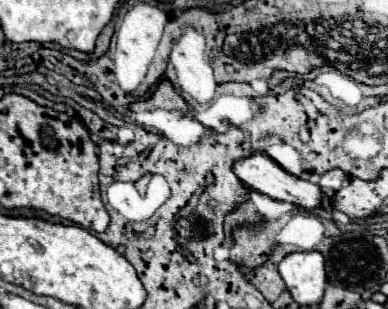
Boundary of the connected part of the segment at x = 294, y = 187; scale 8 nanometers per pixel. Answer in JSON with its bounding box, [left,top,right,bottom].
[232,152,328,210]

